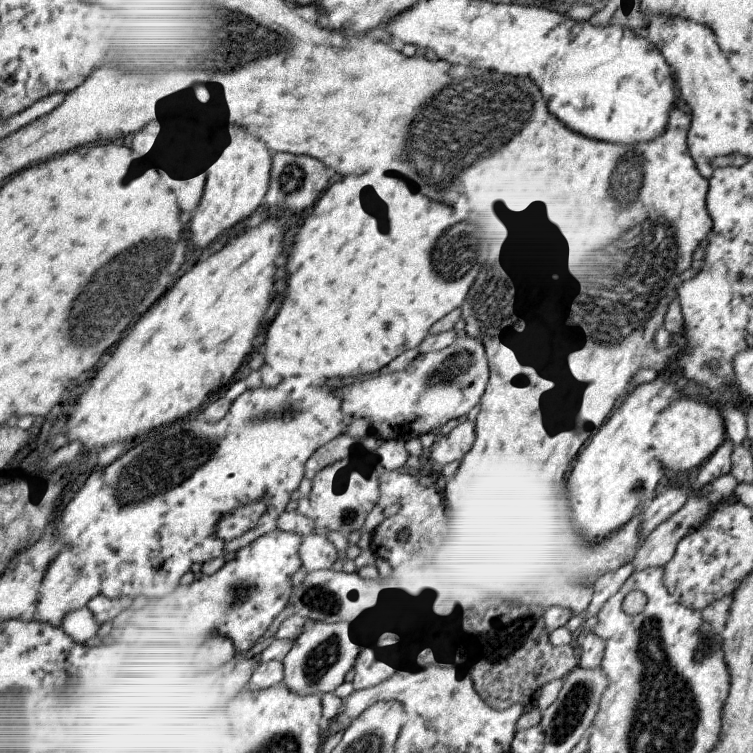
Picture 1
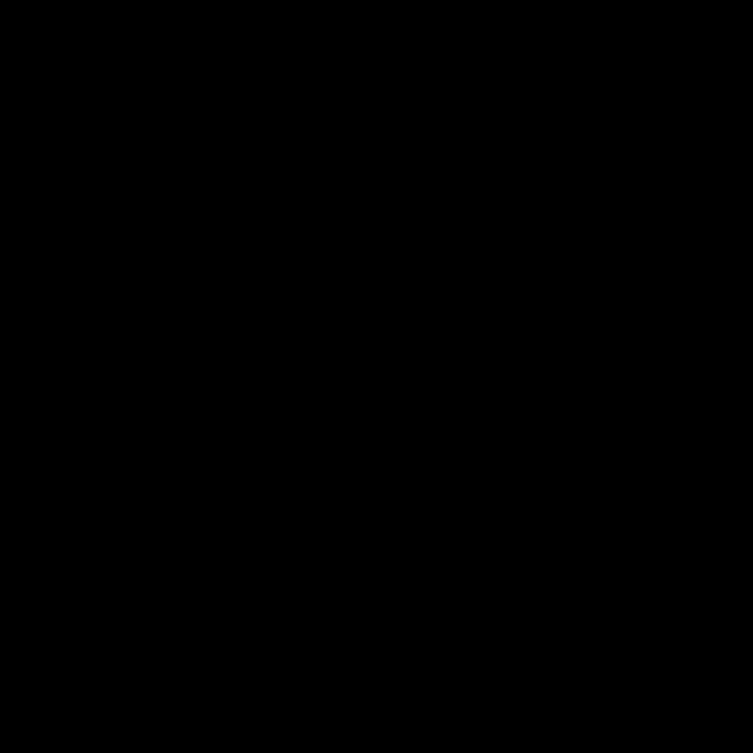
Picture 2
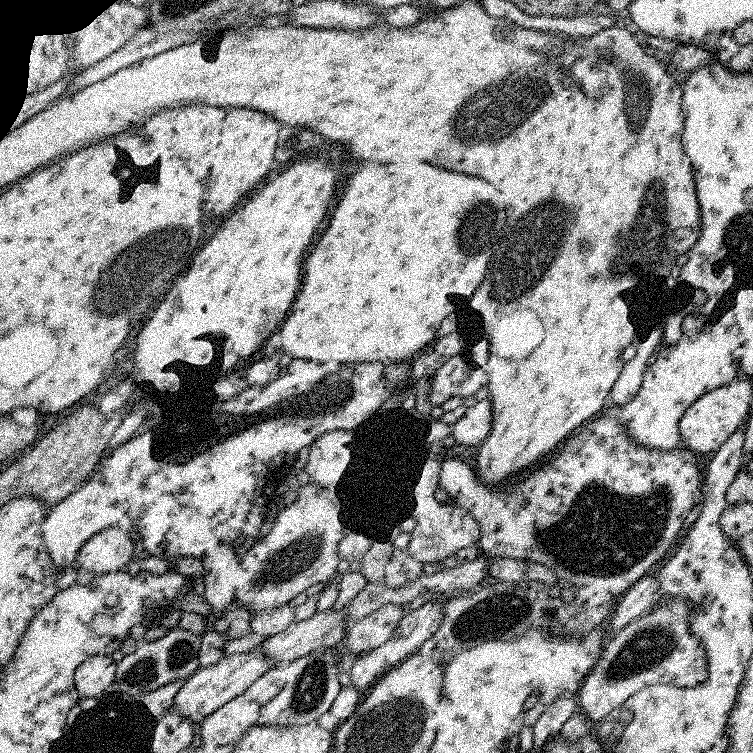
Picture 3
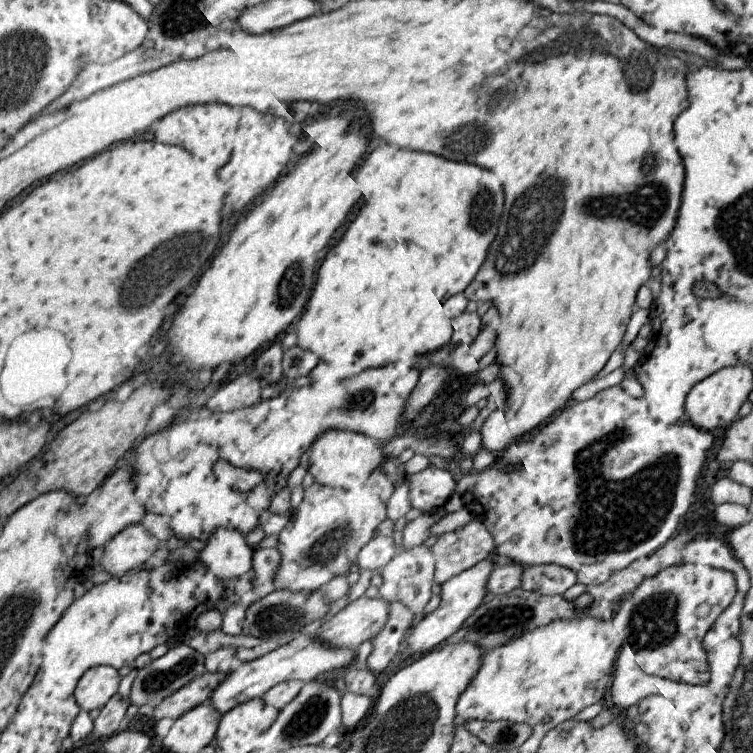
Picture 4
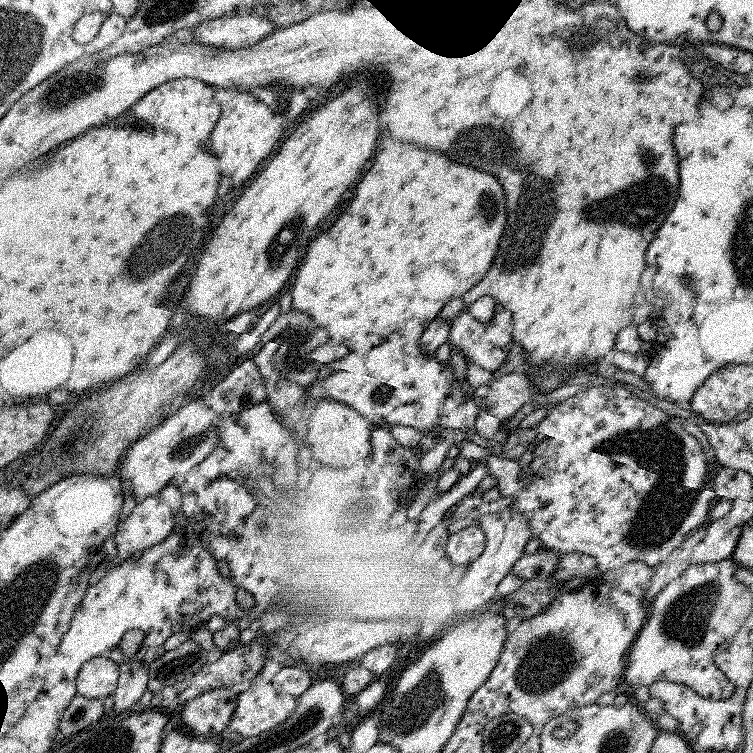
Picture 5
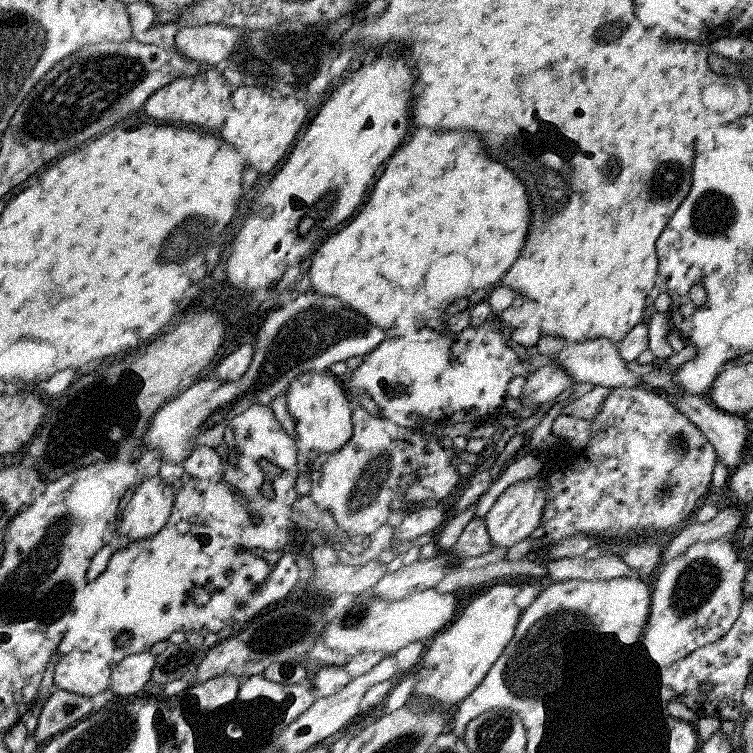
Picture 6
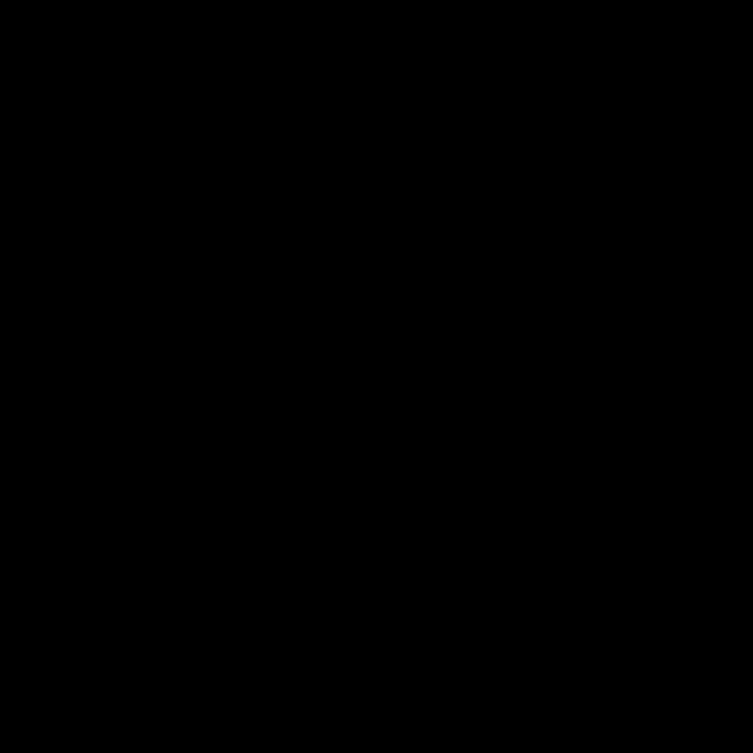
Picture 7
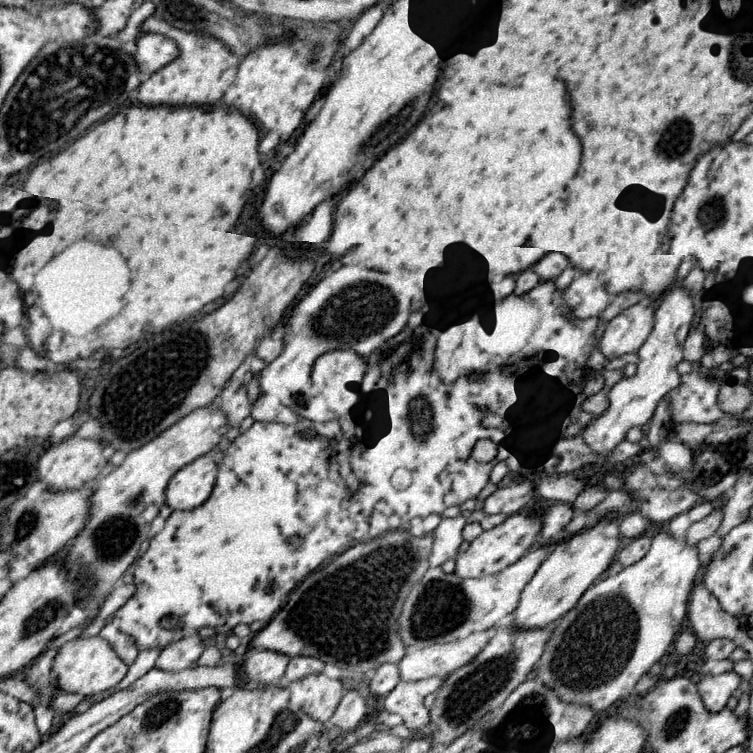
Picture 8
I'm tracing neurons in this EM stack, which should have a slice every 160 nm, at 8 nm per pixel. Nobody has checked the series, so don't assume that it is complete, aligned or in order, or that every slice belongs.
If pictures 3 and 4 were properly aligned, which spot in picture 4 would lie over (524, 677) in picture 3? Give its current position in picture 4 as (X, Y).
(531, 687)

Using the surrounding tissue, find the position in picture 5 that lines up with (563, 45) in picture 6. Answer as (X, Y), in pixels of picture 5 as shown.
(553, 42)

